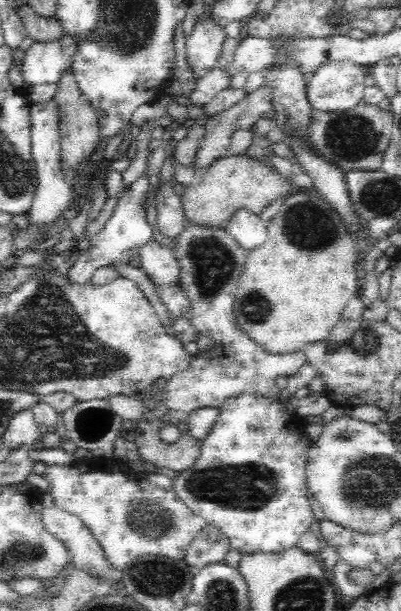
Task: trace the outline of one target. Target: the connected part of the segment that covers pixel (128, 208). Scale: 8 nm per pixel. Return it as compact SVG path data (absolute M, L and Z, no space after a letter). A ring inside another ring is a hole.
M146 175L136 180L128 190L120 193L118 204L112 217L107 221L104 229L91 238L91 246L88 251L82 252L80 258L66 272L66 282L72 284L87 284L92 273L100 267L112 266L124 259L125 250L134 245L146 244L146 241L154 237L152 224L148 222L146 210L142 200L146 198L148 190L148 179ZM119 260L119 261L118 261Z

